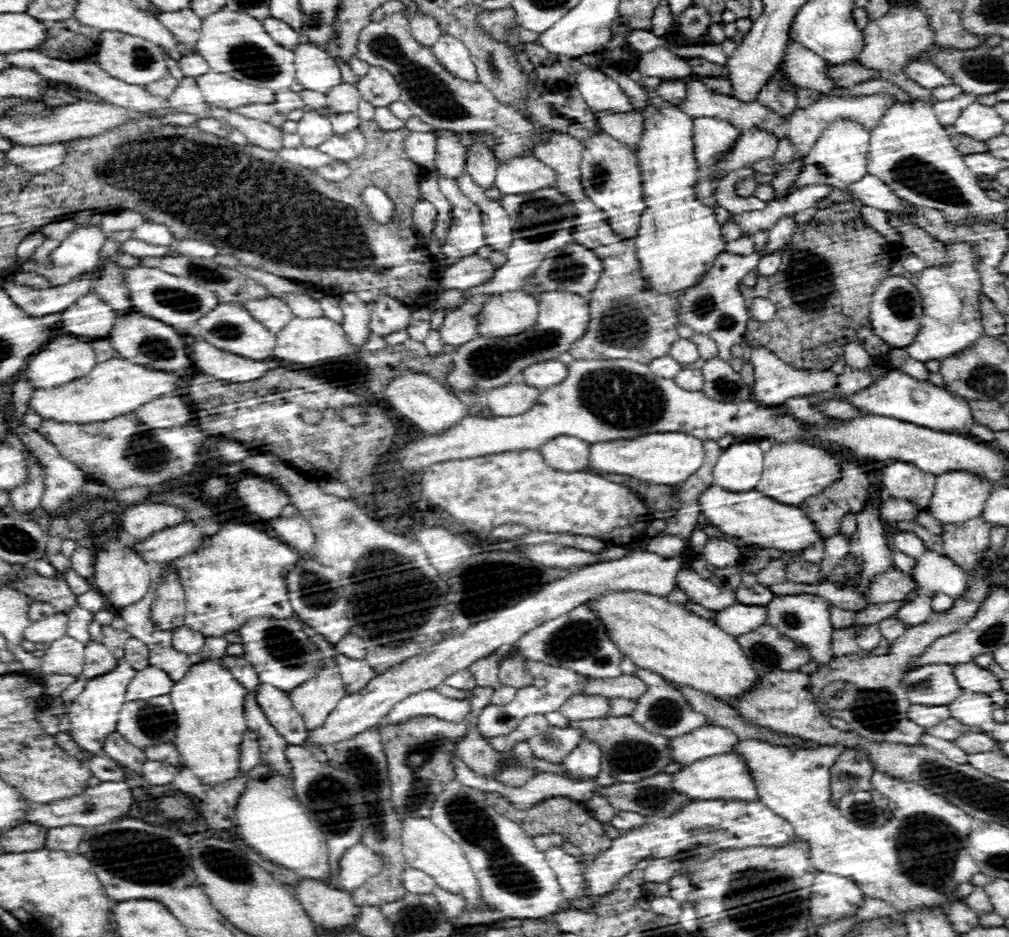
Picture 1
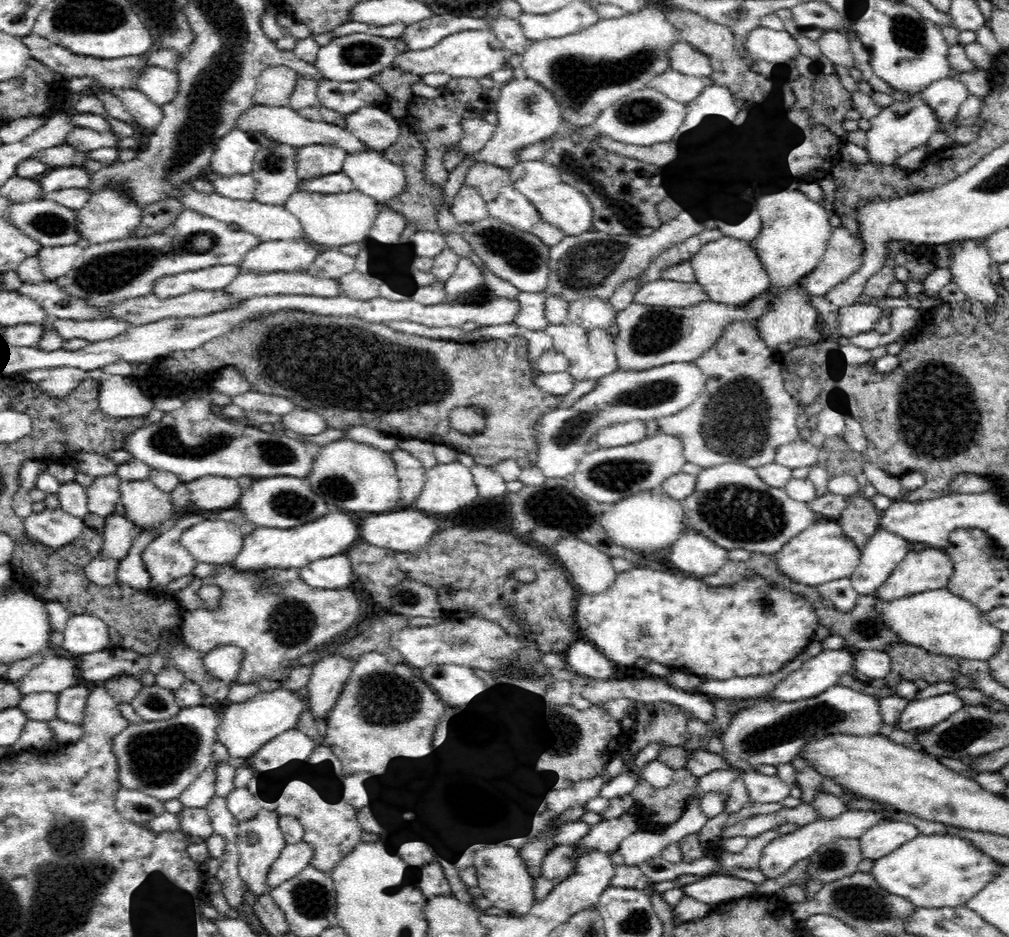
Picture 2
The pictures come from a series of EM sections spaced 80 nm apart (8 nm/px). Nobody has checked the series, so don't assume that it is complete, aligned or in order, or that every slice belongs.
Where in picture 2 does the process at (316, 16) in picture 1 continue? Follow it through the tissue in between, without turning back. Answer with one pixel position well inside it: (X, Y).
(377, 129)

